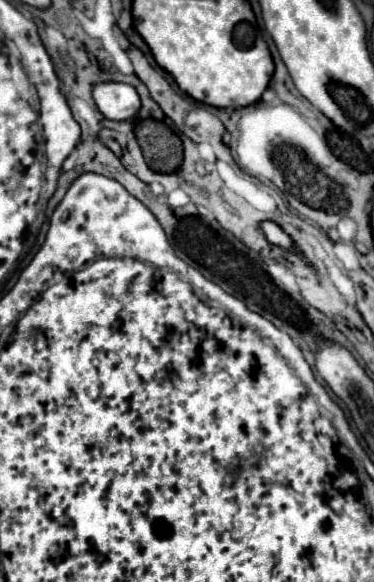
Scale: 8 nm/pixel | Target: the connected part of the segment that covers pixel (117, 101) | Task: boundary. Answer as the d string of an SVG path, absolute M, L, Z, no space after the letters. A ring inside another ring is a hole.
M97 83L93 85L93 99L97 109L113 121L127 121L137 117L141 109L139 95L135 87L127 83Z

